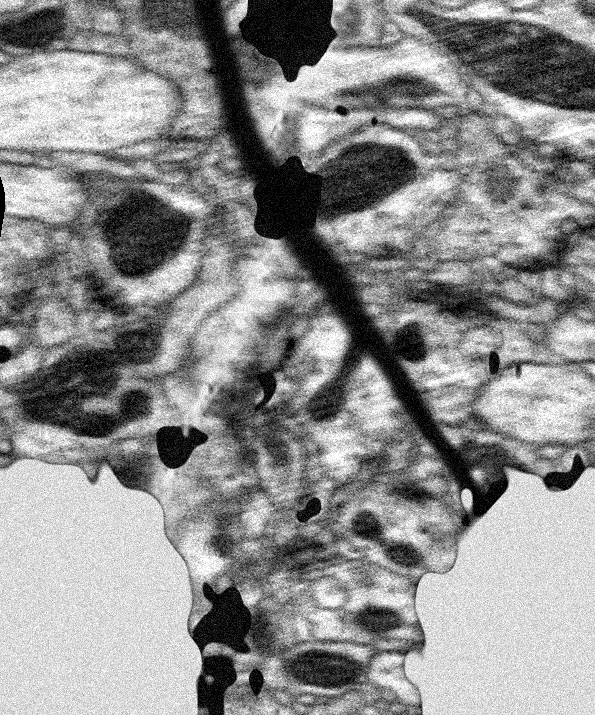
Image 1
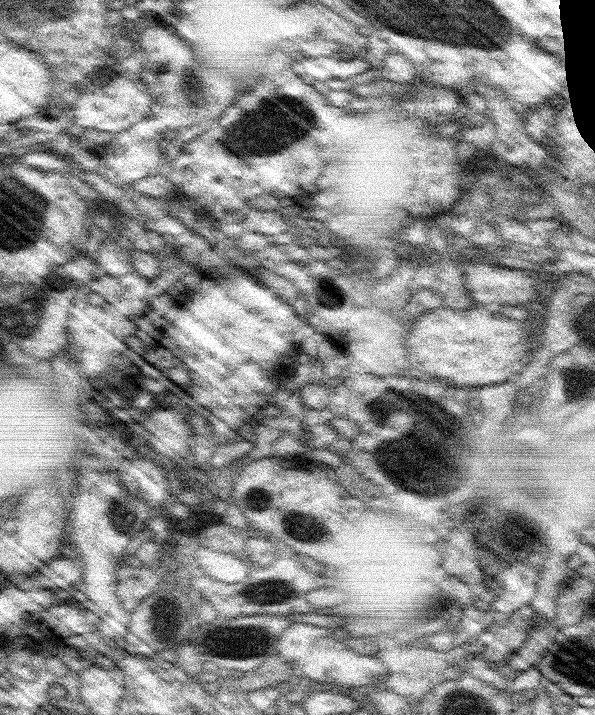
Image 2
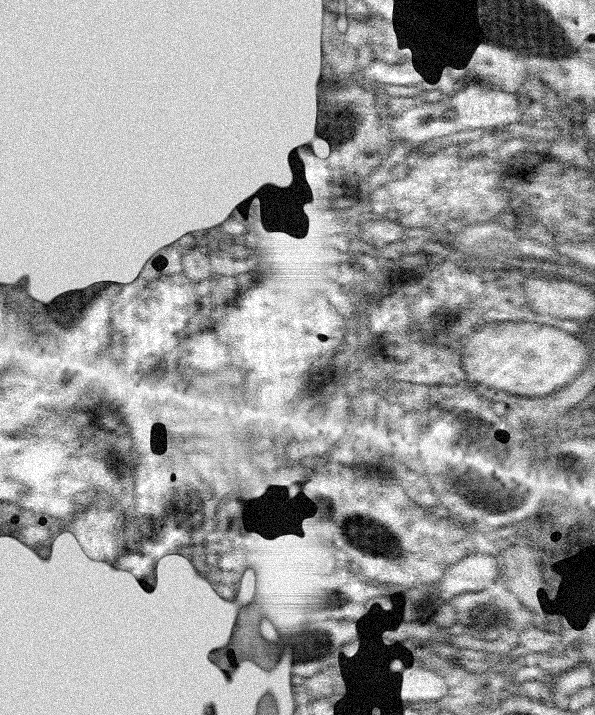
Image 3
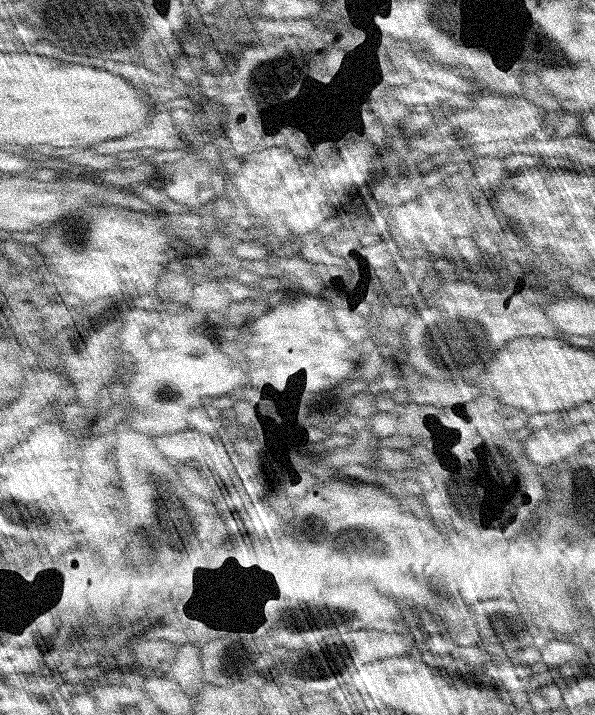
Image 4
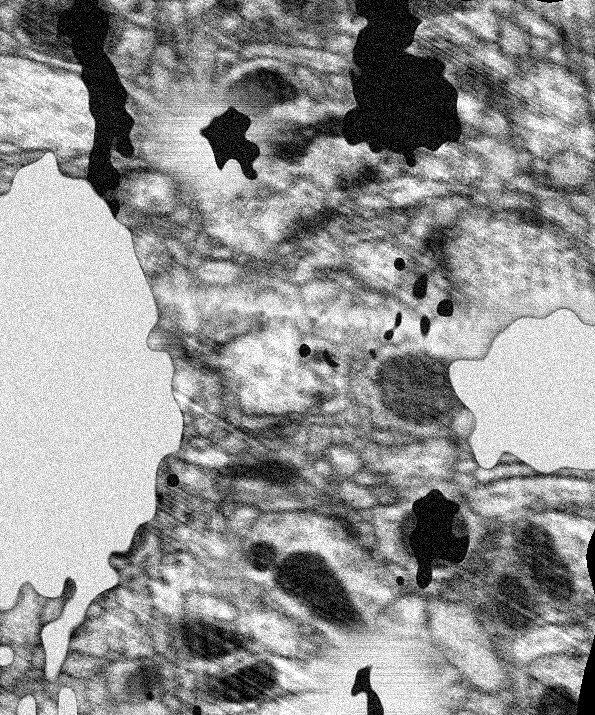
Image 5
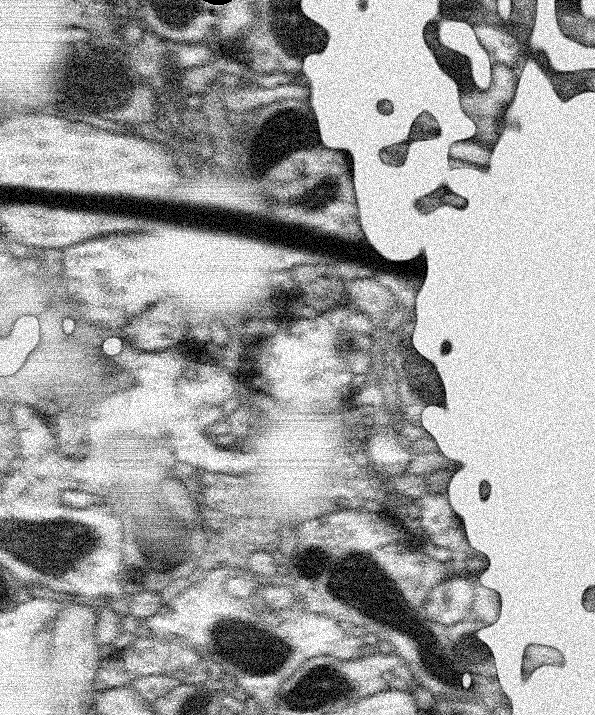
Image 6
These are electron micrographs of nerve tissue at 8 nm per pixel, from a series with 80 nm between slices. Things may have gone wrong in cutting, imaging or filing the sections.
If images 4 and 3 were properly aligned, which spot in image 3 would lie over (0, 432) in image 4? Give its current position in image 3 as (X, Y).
(11, 406)

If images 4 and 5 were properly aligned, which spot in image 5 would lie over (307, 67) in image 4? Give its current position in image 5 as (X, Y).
(279, 93)

